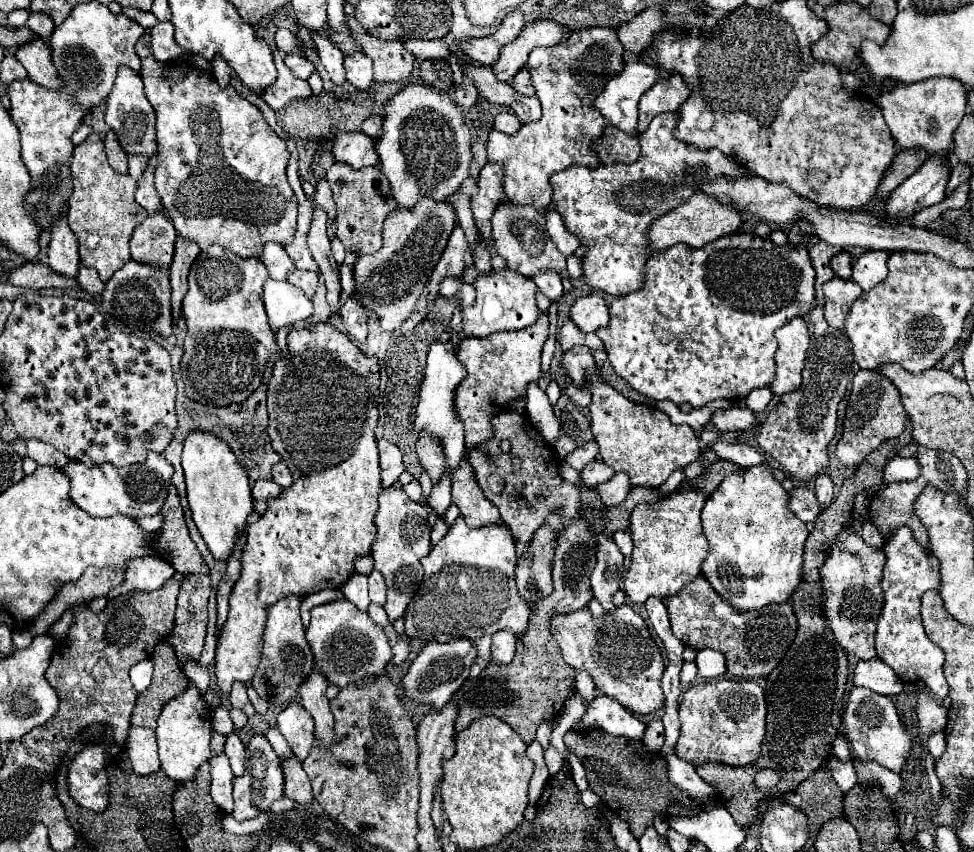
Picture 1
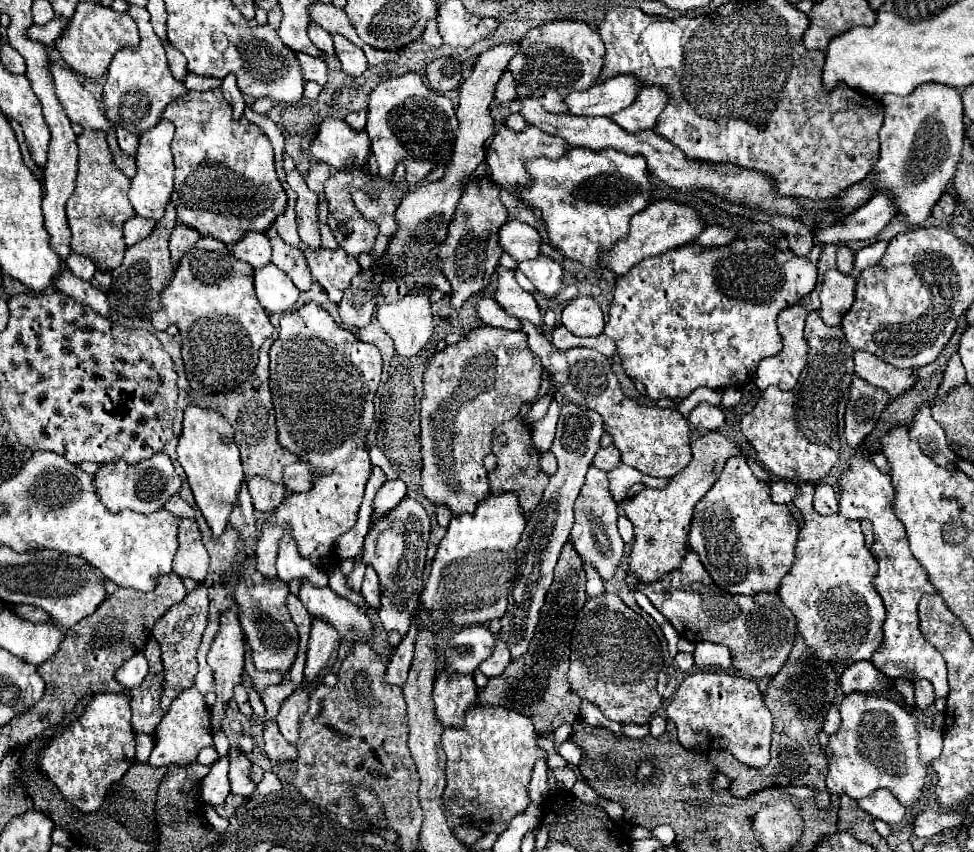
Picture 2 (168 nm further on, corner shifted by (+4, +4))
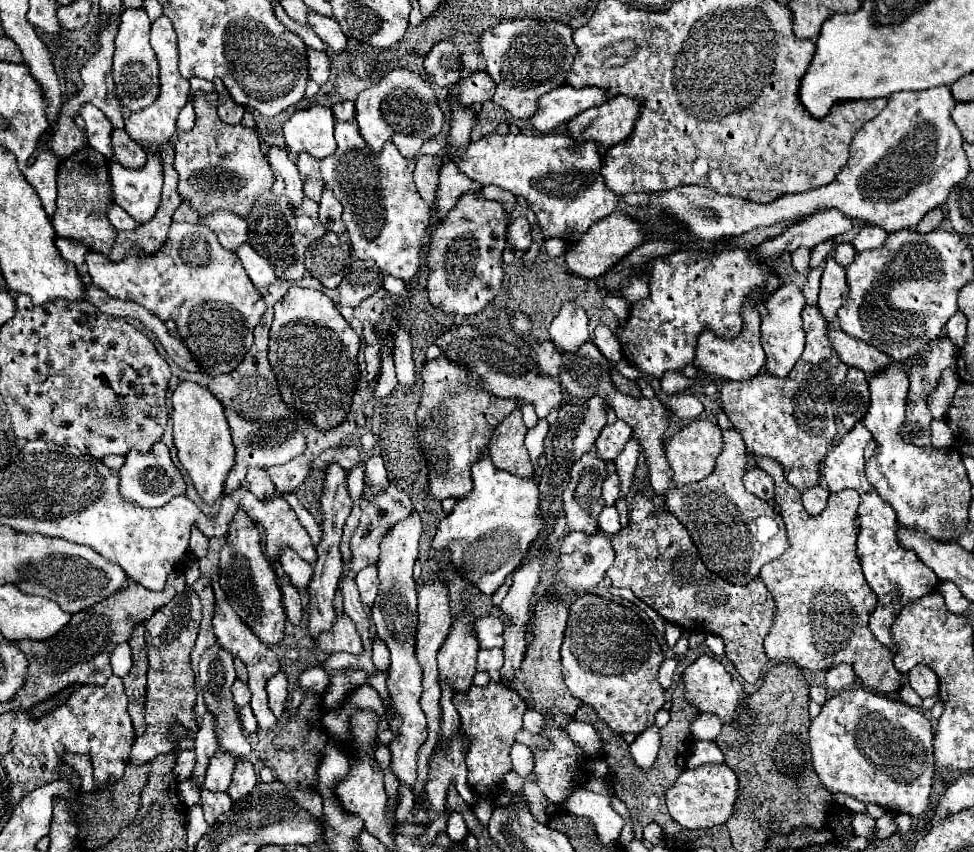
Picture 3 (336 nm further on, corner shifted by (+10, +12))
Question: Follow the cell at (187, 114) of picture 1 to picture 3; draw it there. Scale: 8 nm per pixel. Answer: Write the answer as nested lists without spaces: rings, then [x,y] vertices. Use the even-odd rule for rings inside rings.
[[[196,92],[194,112],[196,124],[190,132],[178,130],[174,140],[174,168],[178,172],[178,194],[190,206],[208,216],[214,210],[230,210],[240,218],[250,214],[254,200],[268,192],[274,184],[274,172],[268,166],[266,156],[260,150],[258,136],[254,128],[242,124],[226,124],[216,114],[218,94]]]

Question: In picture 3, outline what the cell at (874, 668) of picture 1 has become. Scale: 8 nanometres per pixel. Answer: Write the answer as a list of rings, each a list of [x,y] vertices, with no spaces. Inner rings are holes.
[[[838,664],[826,672],[826,688],[832,692],[840,692],[856,680],[854,668],[850,664]]]

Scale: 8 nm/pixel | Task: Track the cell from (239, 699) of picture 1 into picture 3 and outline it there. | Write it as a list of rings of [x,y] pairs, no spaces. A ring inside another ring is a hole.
[[[236,678],[236,682],[232,684],[232,694],[234,694],[236,706],[244,706],[244,704],[250,702],[250,690],[248,690],[248,686],[246,686],[244,682],[240,682],[238,678]]]

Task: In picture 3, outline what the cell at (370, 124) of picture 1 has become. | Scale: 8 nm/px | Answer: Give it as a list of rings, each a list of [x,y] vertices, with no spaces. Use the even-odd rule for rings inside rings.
[[[340,102],[340,104],[334,104],[334,106],[332,106],[332,112],[334,112],[334,118],[340,120],[340,122],[350,122],[350,120],[356,118],[354,102]]]

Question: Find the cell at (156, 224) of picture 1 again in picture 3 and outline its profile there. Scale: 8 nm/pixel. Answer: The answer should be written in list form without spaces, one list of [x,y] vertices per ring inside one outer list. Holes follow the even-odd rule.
[[[110,206],[110,210],[108,210],[108,218],[110,218],[110,222],[112,222],[112,226],[116,228],[116,230],[134,230],[134,228],[138,228],[138,222],[132,218],[132,216],[128,216],[120,206]]]

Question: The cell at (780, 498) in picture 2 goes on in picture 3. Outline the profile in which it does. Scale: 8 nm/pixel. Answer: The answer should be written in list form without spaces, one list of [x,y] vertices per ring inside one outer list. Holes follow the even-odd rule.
[[[762,468],[748,470],[744,476],[744,486],[748,492],[752,492],[754,496],[758,496],[764,502],[774,498],[774,480]]]

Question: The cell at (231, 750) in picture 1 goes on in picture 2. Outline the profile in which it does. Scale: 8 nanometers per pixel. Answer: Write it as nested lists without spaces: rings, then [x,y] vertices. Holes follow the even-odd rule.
[[[230,748],[230,784],[236,796],[252,796],[256,784],[252,780],[252,762],[236,748]]]

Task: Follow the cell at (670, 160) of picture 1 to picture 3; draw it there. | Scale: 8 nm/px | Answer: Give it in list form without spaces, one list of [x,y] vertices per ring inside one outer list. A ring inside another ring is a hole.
[[[488,134],[472,142],[466,152],[450,156],[458,168],[482,186],[494,184],[514,196],[522,196],[536,214],[544,238],[560,238],[566,244],[582,238],[586,230],[618,208],[618,194],[606,188],[602,176],[604,154],[594,144],[574,144],[570,136],[542,134]]]

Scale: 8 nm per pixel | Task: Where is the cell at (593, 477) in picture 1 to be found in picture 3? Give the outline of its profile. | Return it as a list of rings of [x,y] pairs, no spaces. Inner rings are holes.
[[[622,420],[614,422],[612,426],[604,426],[604,430],[596,440],[596,456],[602,458],[604,462],[616,460],[624,444],[630,440],[630,434],[632,434],[632,428]]]

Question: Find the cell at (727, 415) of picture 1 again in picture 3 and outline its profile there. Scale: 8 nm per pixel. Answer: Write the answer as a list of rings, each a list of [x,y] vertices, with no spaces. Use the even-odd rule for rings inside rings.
[[[676,394],[676,396],[670,396],[666,400],[666,406],[678,418],[684,418],[684,420],[696,420],[704,412],[702,402],[696,396],[692,396],[692,394]]]

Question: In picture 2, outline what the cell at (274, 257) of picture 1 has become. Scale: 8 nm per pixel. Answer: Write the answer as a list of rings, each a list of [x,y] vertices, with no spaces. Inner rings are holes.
[[[246,232],[232,248],[236,260],[252,264],[252,268],[262,268],[270,262],[270,244],[262,232]]]

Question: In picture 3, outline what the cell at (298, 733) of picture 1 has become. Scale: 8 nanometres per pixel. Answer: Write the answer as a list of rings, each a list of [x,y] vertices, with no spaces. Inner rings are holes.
[[[278,672],[268,680],[268,700],[270,700],[270,710],[274,712],[276,718],[282,718],[286,712],[286,700],[288,700],[288,680],[284,672]]]

